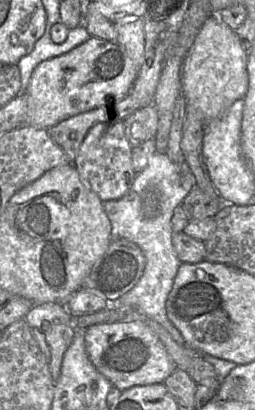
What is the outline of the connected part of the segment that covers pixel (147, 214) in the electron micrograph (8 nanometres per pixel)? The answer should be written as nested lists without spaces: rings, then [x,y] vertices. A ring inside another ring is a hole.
[[[155,151],[147,166],[136,175],[129,192],[120,199],[103,202],[111,222],[111,240],[125,238],[137,244],[146,258],[144,273],[137,284],[118,299],[108,301],[107,309],[132,309],[159,323],[181,346],[187,346],[180,331],[169,320],[166,301],[182,262],[177,257],[171,226],[175,209],[196,186],[195,177],[188,165],[174,163],[167,153]]]

